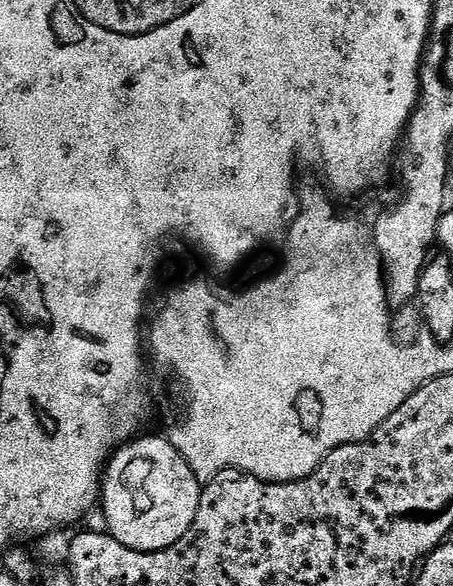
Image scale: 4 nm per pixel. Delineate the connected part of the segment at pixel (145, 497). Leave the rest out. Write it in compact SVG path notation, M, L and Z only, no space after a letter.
M168 435L145 436L124 443L109 457L104 469L99 489L99 512L105 515L104 527L110 536L123 546L136 552L158 552L167 550L191 530L191 522L195 522L195 514L199 514L199 498L203 487L202 477L195 474L193 467L175 450Z

